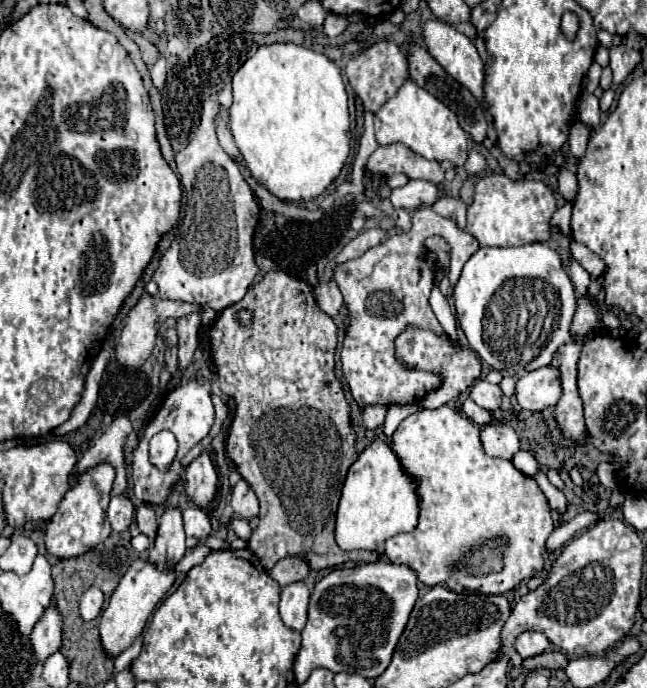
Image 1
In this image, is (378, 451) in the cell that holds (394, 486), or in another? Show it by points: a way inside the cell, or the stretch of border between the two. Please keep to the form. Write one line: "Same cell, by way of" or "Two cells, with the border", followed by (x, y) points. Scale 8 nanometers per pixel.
Same cell, by way of (391, 476)

